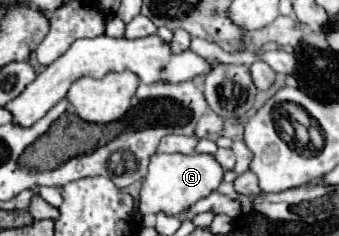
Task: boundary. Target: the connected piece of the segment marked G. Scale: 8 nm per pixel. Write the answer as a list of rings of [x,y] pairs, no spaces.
[[[156,152],[150,158],[150,166],[148,166],[148,174],[142,180],[142,188],[140,188],[140,214],[158,214],[164,212],[168,216],[176,216],[184,210],[188,210],[194,202],[198,202],[200,198],[206,198],[206,194],[214,192],[220,182],[222,182],[222,166],[216,162],[214,156],[210,154],[162,154]]]

